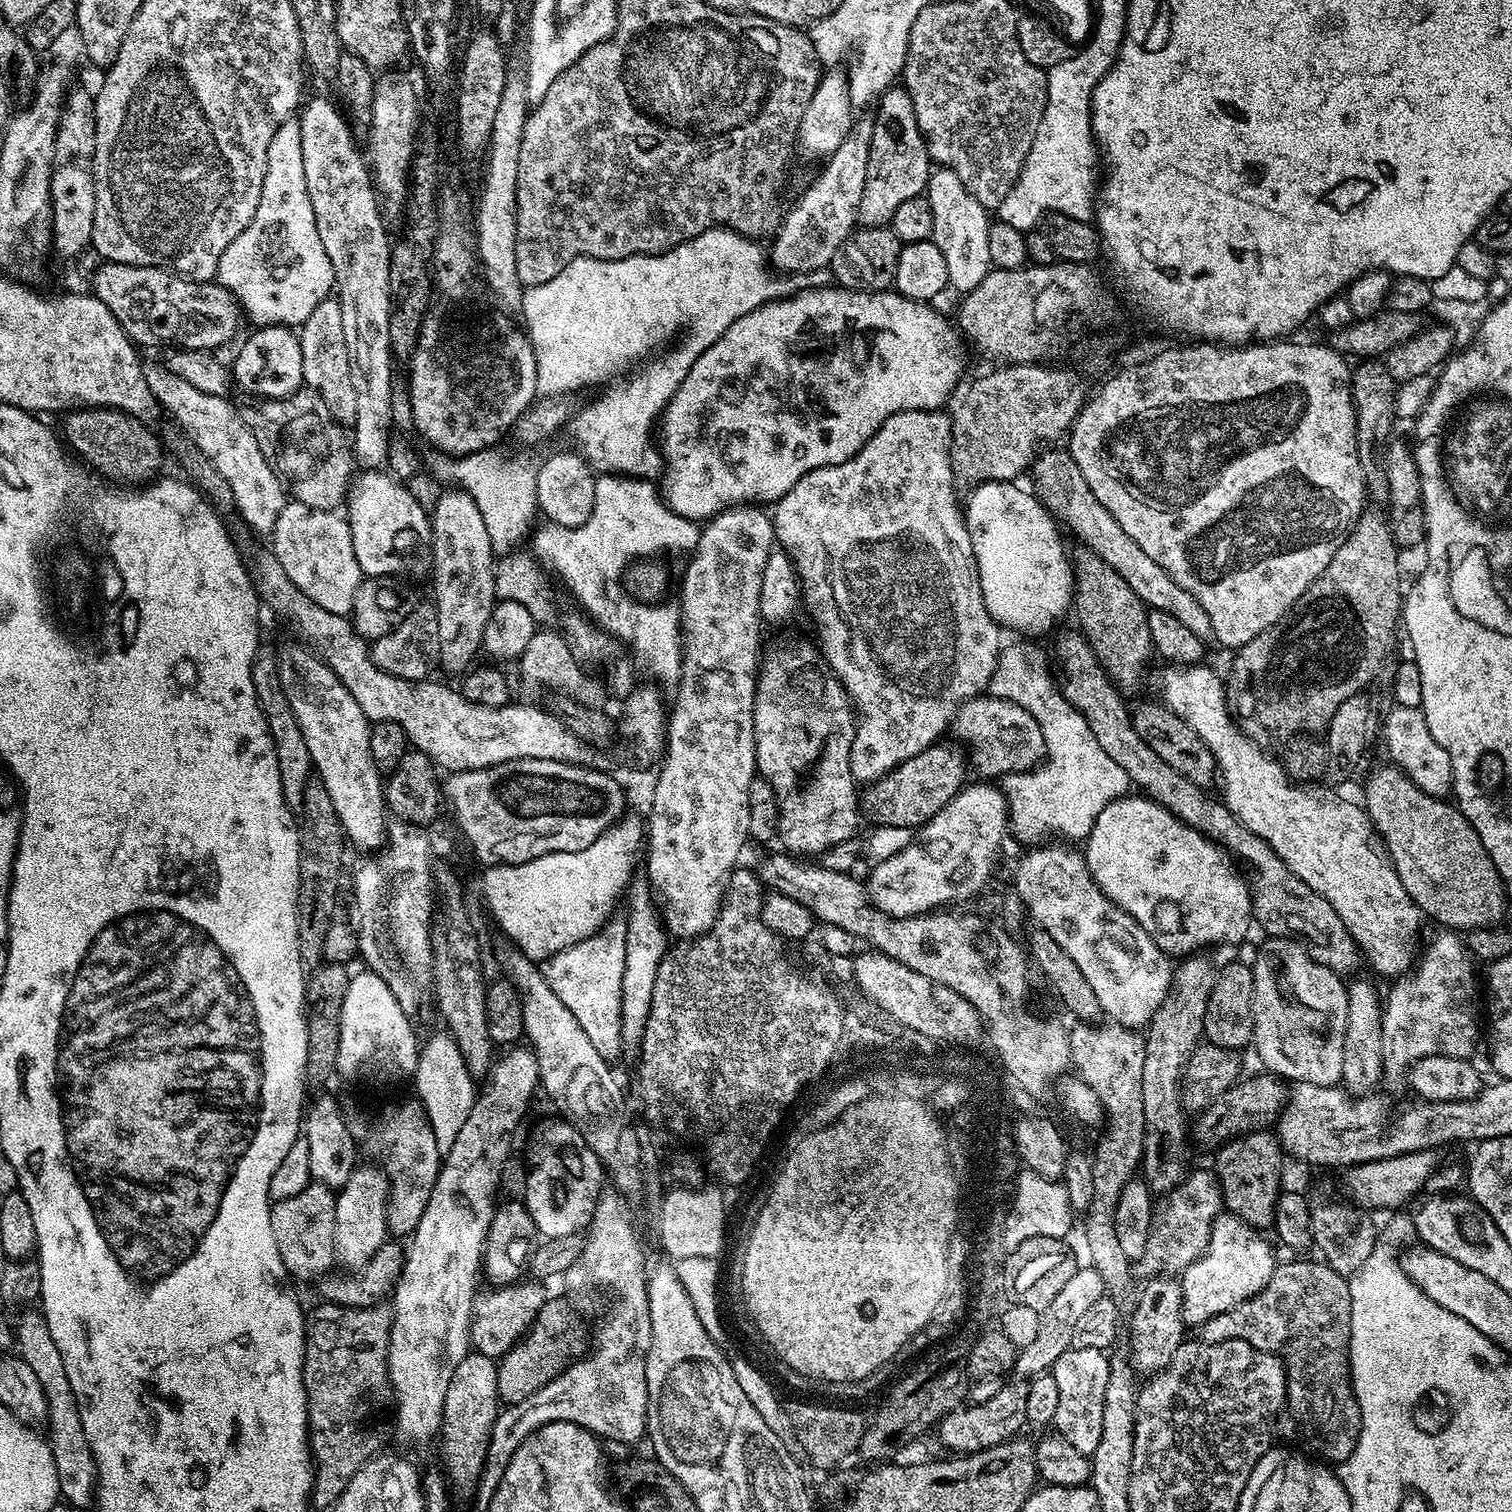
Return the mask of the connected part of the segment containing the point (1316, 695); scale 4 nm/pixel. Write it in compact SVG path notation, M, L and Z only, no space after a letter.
M1371 510L1365 511L1361 514L1360 517L1356 520L1356 525L1352 527L1352 531L1349 532L1348 537L1344 539L1342 542L1342 546L1340 549L1332 555L1330 558L1330 566L1326 566L1326 570L1318 577L1311 586L1306 589L1306 591L1302 594L1302 598L1297 602L1296 607L1292 609L1290 613L1290 618L1285 618L1280 621L1279 625L1267 634L1263 636L1259 636L1258 638L1250 638L1250 642L1246 642L1243 644L1241 648L1235 649L1234 655L1236 656L1232 660L1232 677L1227 677L1226 680L1226 695L1228 698L1228 711L1232 713L1233 717L1238 721L1240 725L1240 729L1244 731L1244 735L1250 737L1250 739L1255 742L1255 744L1259 744L1261 748L1268 750L1271 749L1271 744L1279 744L1283 745L1285 742L1299 737L1301 734L1320 734L1327 729L1328 723L1330 722L1330 718L1334 718L1334 710L1338 710L1338 706L1342 706L1342 702L1346 702L1346 698L1350 698L1354 694L1358 694L1359 692L1364 692L1367 689L1367 684L1371 682L1372 679L1375 678L1376 675L1380 672L1380 667L1384 664L1384 659L1388 656L1388 651L1392 648L1392 643L1396 640L1396 632L1398 636L1398 629L1402 624L1402 588L1400 592L1400 560L1398 557L1398 549L1394 541L1392 541L1392 529L1388 524L1384 525L1384 520L1380 516L1375 516Z

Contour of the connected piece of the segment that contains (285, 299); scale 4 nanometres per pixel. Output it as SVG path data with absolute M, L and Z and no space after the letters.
M296 118L282 122L282 126L278 126L274 138L270 138L270 150L266 154L266 178L262 182L262 196L258 198L258 210L254 210L254 218L250 222L250 226L246 226L246 230L242 230L242 234L238 234L238 238L234 238L234 242L230 242L230 246L226 246L215 274L218 283L232 292L232 295L239 301L243 315L247 319L249 316L254 322L253 325L256 326L302 326L306 322L306 318L310 318L310 314L314 314L314 306L318 306L318 302L329 299L334 292L335 274L328 257L329 245L318 236L314 210L311 209L310 198L307 196L305 171L302 168L302 142L299 138L299 124L300 121Z

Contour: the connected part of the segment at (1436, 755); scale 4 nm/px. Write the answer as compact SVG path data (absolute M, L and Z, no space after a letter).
M1390 707L1388 717L1382 720L1382 740L1388 747L1388 756L1393 765L1405 772L1426 794L1447 797L1452 790L1452 767L1450 756L1438 742L1434 742L1434 734L1430 734L1430 726L1426 726L1426 718L1419 708Z

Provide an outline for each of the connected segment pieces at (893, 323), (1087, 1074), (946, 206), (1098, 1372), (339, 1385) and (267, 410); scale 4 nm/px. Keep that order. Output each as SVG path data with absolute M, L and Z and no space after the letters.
M831 286L832 288L816 288L813 292L800 292L797 296L792 296L789 300L776 300L773 304L761 303L759 306L752 308L746 315L737 318L737 320L725 330L721 336L713 342L708 349L705 350L697 361L690 366L689 372L682 378L681 385L678 386L676 393L670 398L667 407L662 413L662 421L664 420L664 444L662 440L662 451L664 453L664 475L659 481L658 488L662 493L662 499L667 504L668 509L675 515L680 515L682 519L688 519L693 522L707 522L716 516L717 513L724 511L725 508L741 505L743 502L764 502L760 500L769 500L775 502L783 498L784 495L794 486L794 482L798 482L798 478L802 478L806 474L810 474L810 470L818 470L826 466L834 466L846 462L850 458L854 458L854 454L858 454L858 450L862 450L862 446L868 439L876 433L877 429L884 424L884 420L888 416L893 416L899 412L909 412L914 409L922 409L924 411L937 411L950 396L952 390L956 386L958 376L960 374L960 364L956 358L956 352L950 348L950 340L952 334L945 320L936 314L932 314L927 303L919 300L907 300L895 290L885 290L883 292L855 292L849 288L839 286Z
M1078 1022L1069 1031L1070 1060L1077 1063L1081 1078L1088 1084L1095 1095L1100 1099L1106 1117L1106 1131L1112 1138L1136 1138L1143 1139L1146 1132L1143 1108L1141 1100L1141 1070L1145 1056L1145 1044L1143 1035L1140 1035L1131 1027L1124 1027L1115 1022Z
M943 166L937 167L928 177L926 195L930 202L930 210L934 214L934 226L932 227L932 241L942 250L942 258L946 258L946 274L948 283L960 294L966 294L986 278L986 274L992 271L992 259L990 258L990 223L989 209L983 208L962 186L962 178L954 174L954 170Z
M1070 1347L1072 1356L1065 1356L1062 1354L1060 1358L1051 1366L1050 1375L1054 1378L1054 1383L1058 1386L1058 1405L1060 1405L1060 1412L1054 1411L1054 1416L1051 1423L1054 1424L1060 1420L1060 1425L1054 1428L1055 1435L1065 1440L1068 1436L1096 1436L1096 1432L1102 1434L1102 1418L1103 1408L1105 1404L1105 1397L1110 1391L1110 1382L1104 1379L1104 1365L1110 1362L1109 1357L1100 1358L1104 1355L1096 1356L1100 1351L1098 1348L1084 1348L1076 1349Z
M381 1302L372 1307L349 1308L324 1306L309 1311L304 1326L304 1393L308 1396L308 1431L310 1455L314 1461L314 1483L310 1504L313 1509L331 1509L344 1492L348 1479L367 1460L380 1452L372 1426L366 1426L364 1408L368 1408L368 1388L380 1388L380 1380L388 1379L388 1347L390 1346L393 1305Z
M307 386L283 400L265 399L257 404L257 408L243 413L244 423L251 428L262 454L286 485L291 499L323 512L339 509L354 476L353 448L345 425L333 418L326 410L326 402Z

